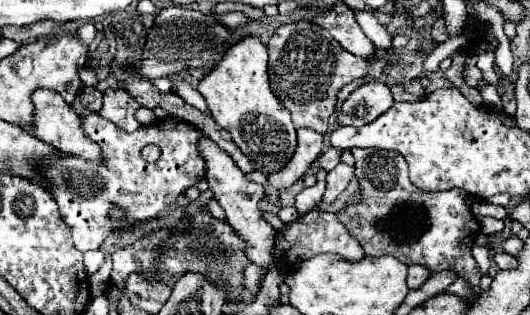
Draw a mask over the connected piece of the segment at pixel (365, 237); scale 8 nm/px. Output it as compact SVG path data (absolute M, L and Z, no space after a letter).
M355 148L351 150L351 154L355 158L355 178L359 180L363 202L357 202L355 206L349 204L343 210L337 210L335 216L339 218L339 222L343 222L343 226L347 226L349 234L363 246L365 256L389 254L389 256L399 258L405 264L423 264L433 272L455 268L461 278L469 280L475 294L479 294L481 272L479 272L477 262L471 256L471 248L481 228L479 228L479 222L469 212L467 194L463 190L447 190L447 192L437 192L437 194L427 194L419 190L417 186L411 184L409 174L407 174L407 162L397 152L387 152L387 150L377 150L377 148Z

